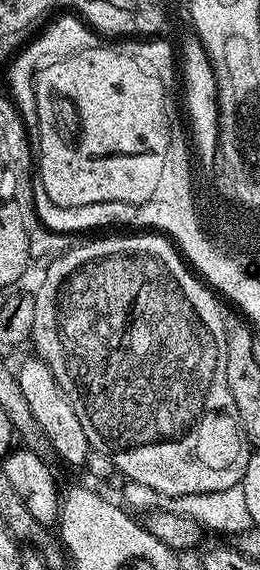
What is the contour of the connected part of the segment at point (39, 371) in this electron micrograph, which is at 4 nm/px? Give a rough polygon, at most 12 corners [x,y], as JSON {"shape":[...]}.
{"shape":[[30,355],[18,385],[59,461],[86,466],[91,444],[52,369]]}

